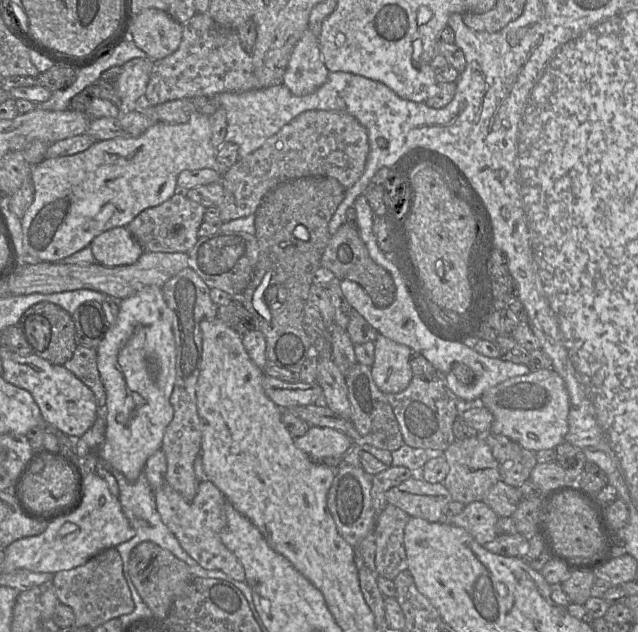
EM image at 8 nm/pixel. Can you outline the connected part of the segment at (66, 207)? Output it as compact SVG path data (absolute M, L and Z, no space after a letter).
M197 111L186 123L157 122L136 138L97 141L83 152L44 159L32 168L34 200L21 219L24 255L39 262L61 262L88 247L103 232L126 227L145 209L170 199L179 191L177 178L182 171L208 168L223 176L229 168L217 162L218 150L213 147L211 136L209 116Z

